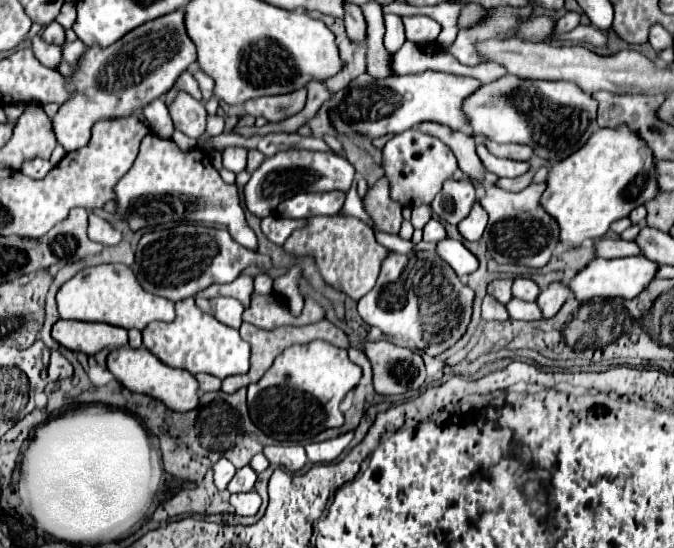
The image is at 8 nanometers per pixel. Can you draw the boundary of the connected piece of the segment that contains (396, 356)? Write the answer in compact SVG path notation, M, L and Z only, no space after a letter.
M361 338L363 352L369 358L373 366L373 386L379 394L405 394L407 390L419 390L425 382L425 362L421 354L395 346L391 342L369 342L367 338Z

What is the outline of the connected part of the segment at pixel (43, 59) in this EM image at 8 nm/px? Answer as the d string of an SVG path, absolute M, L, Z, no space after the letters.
M35 36L33 40L33 52L37 56L37 60L47 66L47 68L57 68L61 62L63 62L63 56L61 56L61 46L53 46L53 44L47 44L41 40L41 36Z

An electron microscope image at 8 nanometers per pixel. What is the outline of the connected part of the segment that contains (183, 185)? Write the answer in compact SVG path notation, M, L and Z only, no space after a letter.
M153 132L143 138L133 168L117 184L117 204L117 214L129 222L131 230L179 220L225 224L233 236L239 236L239 230L243 228L249 230L237 186L223 182L213 168L209 154L199 148L181 152L173 140L159 138Z

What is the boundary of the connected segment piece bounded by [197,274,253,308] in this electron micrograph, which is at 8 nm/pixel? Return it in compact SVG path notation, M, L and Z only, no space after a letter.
M241 274L237 280L233 280L229 284L213 284L209 288L205 288L203 292L199 292L197 296L203 296L203 298L233 296L233 298L237 298L247 308L251 294L253 294L253 278L247 276L247 274Z

